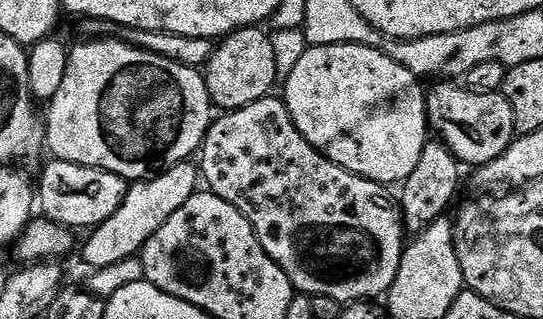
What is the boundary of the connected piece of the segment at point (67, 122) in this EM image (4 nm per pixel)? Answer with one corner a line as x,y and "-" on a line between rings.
99,36
94,40
83,40
80,46
75,46
71,50
71,55
67,58
67,67
61,70
63,79
61,88
49,100
51,106
45,110
45,146
50,157
61,162
72,162
82,166
92,166
98,170
108,170
117,176
128,180
146,180
154,175
163,173
170,166
176,166
178,162
186,162
202,147
203,138
207,134
207,129
211,127
213,121
213,107
211,97
207,91
207,79
194,66
177,64
165,56
157,56
148,50
138,50
137,47
123,42
117,36

